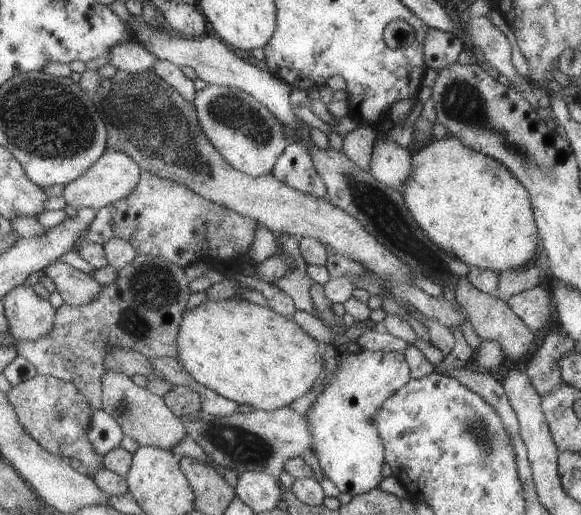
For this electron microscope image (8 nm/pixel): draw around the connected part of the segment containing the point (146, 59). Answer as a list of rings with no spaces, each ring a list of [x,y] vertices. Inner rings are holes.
[[[132,40],[120,44],[111,51],[110,63],[126,73],[141,74],[152,71],[158,58],[139,42]]]

